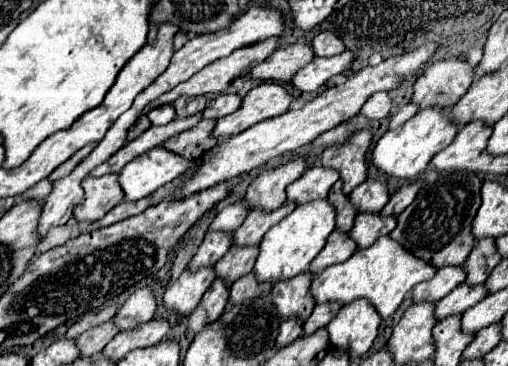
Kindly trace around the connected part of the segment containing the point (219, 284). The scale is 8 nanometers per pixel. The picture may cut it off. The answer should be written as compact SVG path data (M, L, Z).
M220 277L214 279L214 283L204 293L202 303L200 303L208 313L208 321L216 321L222 315L226 303L228 303L228 297L230 297L230 287L224 285L224 279L220 279Z

